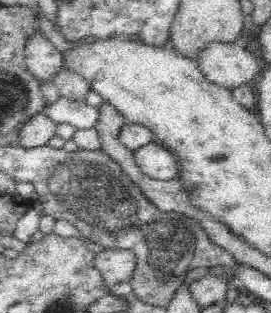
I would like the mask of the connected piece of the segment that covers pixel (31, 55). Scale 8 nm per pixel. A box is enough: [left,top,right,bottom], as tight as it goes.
[25,30,63,82]

